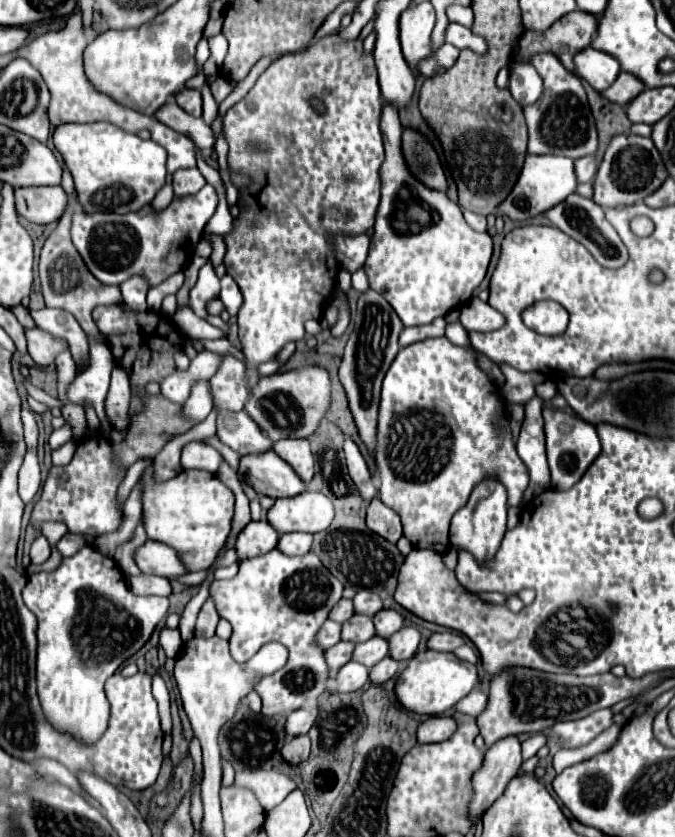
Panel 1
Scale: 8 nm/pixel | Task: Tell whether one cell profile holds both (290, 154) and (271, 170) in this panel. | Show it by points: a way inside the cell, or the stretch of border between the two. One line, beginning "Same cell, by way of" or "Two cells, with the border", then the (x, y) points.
Same cell, by way of (276, 167)

